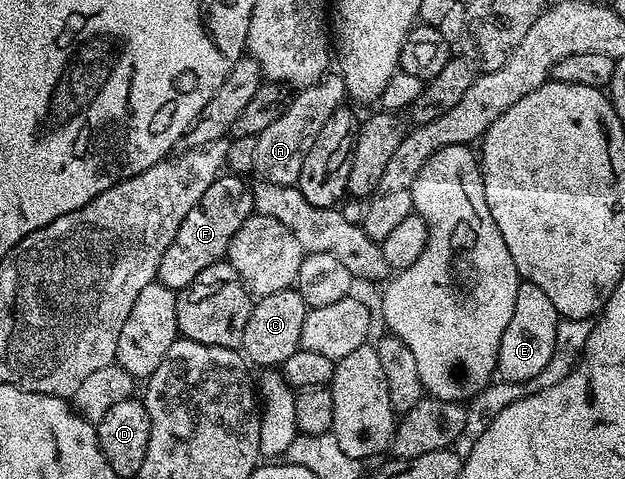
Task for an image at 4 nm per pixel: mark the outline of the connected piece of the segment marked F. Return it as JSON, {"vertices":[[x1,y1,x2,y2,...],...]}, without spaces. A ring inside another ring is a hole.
{"vertices":[[222,174,212,182,212,186,208,186,208,190,204,190,204,194,200,194,200,202,188,210,188,218,180,222,180,230,172,246,168,246,168,250,164,250,164,258,160,258,157,283,175,290,187,288,200,270,225,257,236,230,240,230,240,226,244,226,246,219,254,212,251,185,246,185,242,180,245,179,238,174]]}

